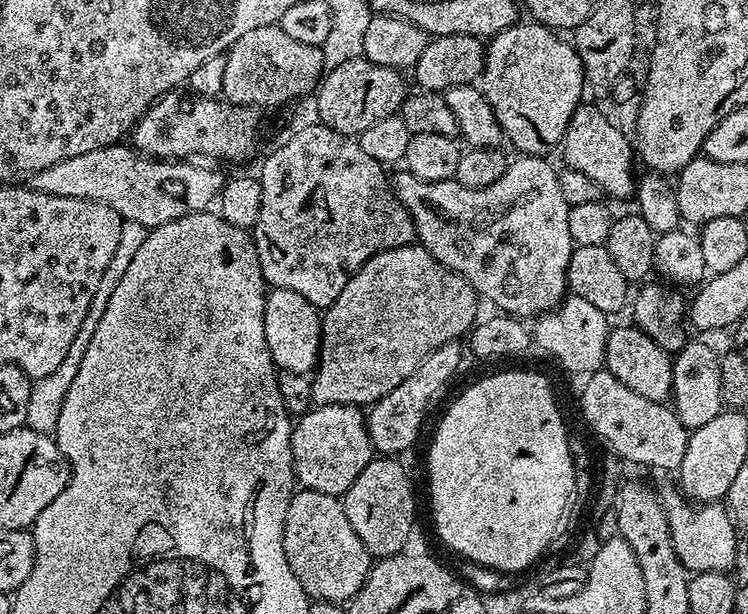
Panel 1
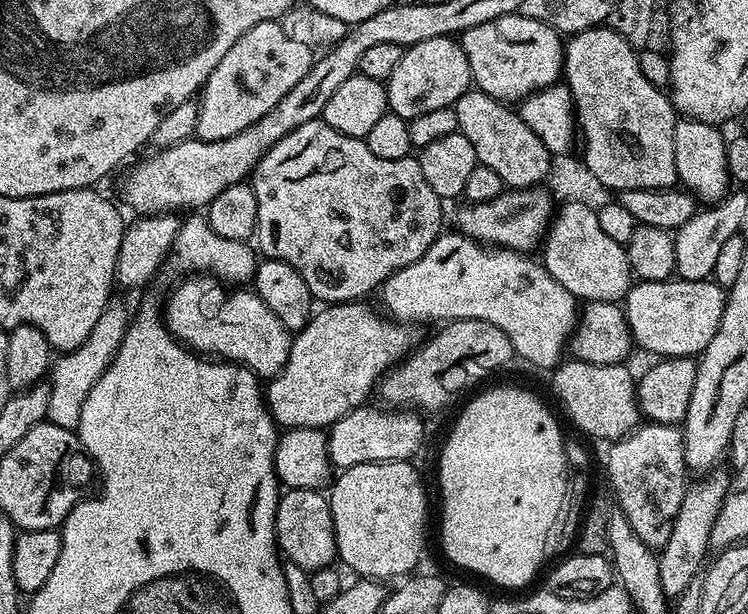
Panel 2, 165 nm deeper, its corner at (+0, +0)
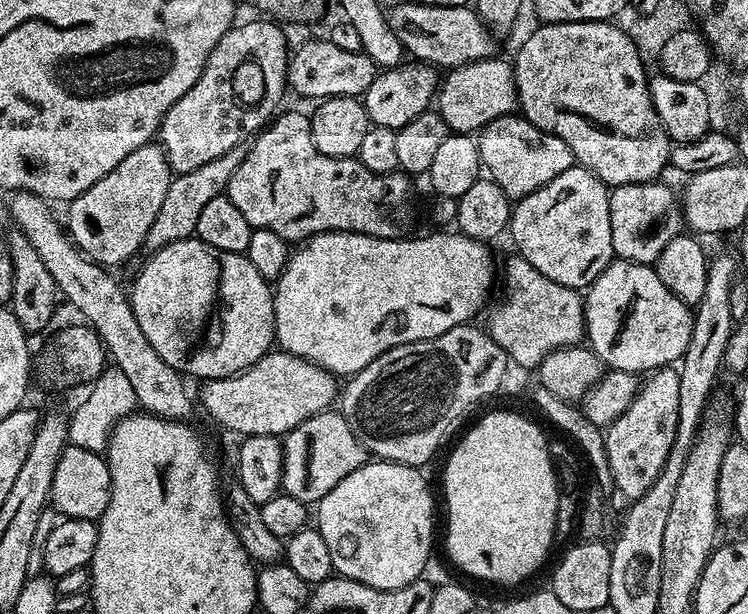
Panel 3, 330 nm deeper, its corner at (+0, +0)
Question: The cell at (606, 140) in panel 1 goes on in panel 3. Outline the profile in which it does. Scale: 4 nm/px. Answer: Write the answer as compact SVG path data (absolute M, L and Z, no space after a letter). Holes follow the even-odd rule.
M489 58L453 68L443 77L438 88L438 111L456 134L476 134L494 118L511 116L517 111L516 73L513 65L504 60Z

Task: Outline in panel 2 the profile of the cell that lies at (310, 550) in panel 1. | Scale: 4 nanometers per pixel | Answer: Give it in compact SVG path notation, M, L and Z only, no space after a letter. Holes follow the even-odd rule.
M315 488L287 489L276 507L276 542L279 551L291 563L309 570L329 567L337 559L336 535L329 497Z

